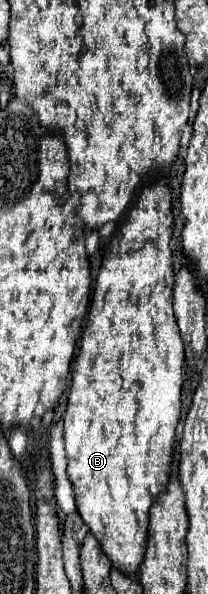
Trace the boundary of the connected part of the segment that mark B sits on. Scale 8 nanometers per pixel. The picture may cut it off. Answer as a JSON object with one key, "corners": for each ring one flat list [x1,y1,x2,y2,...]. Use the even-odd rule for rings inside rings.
{"corners":[[160,179,140,191,126,221,114,233,108,255,96,277,64,415,68,477,74,485,78,513,100,541,112,565,122,569,122,573,136,573,144,557,148,511,152,497,158,497,168,483,180,417,184,345,172,309,172,221,170,187]]}

